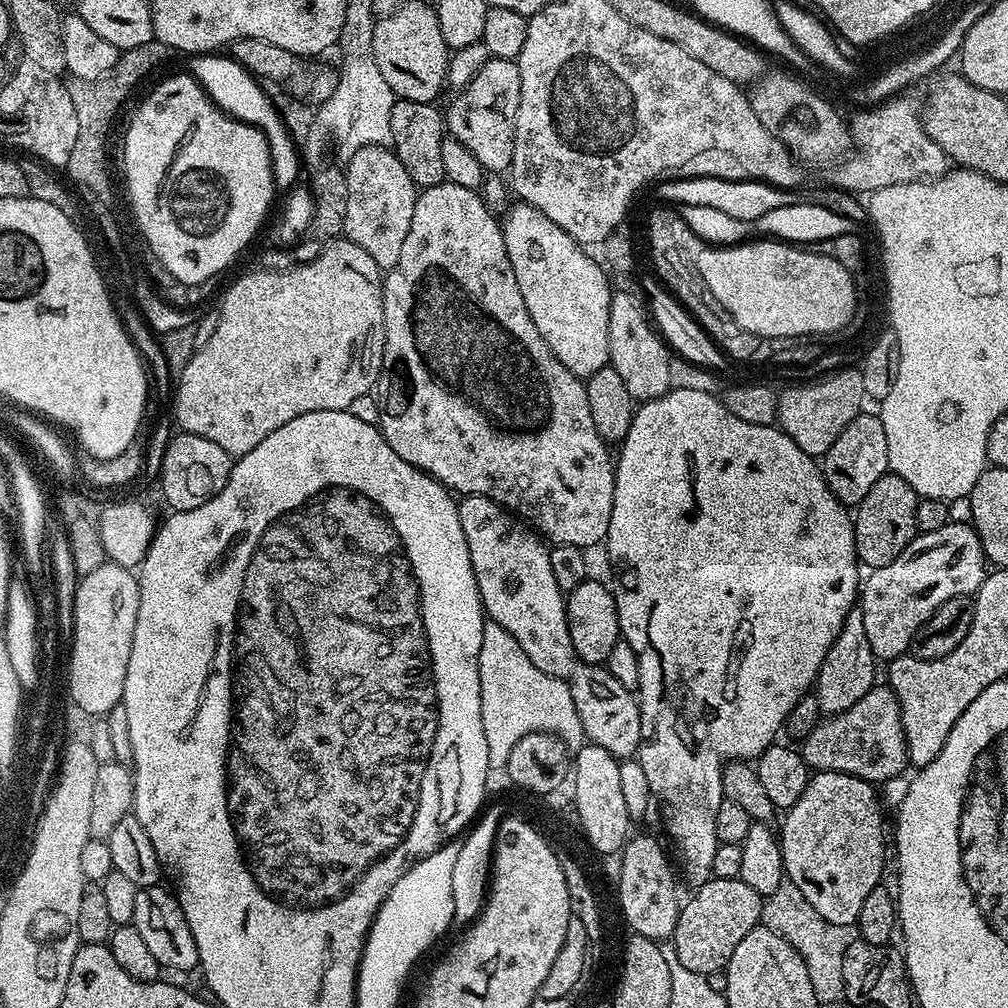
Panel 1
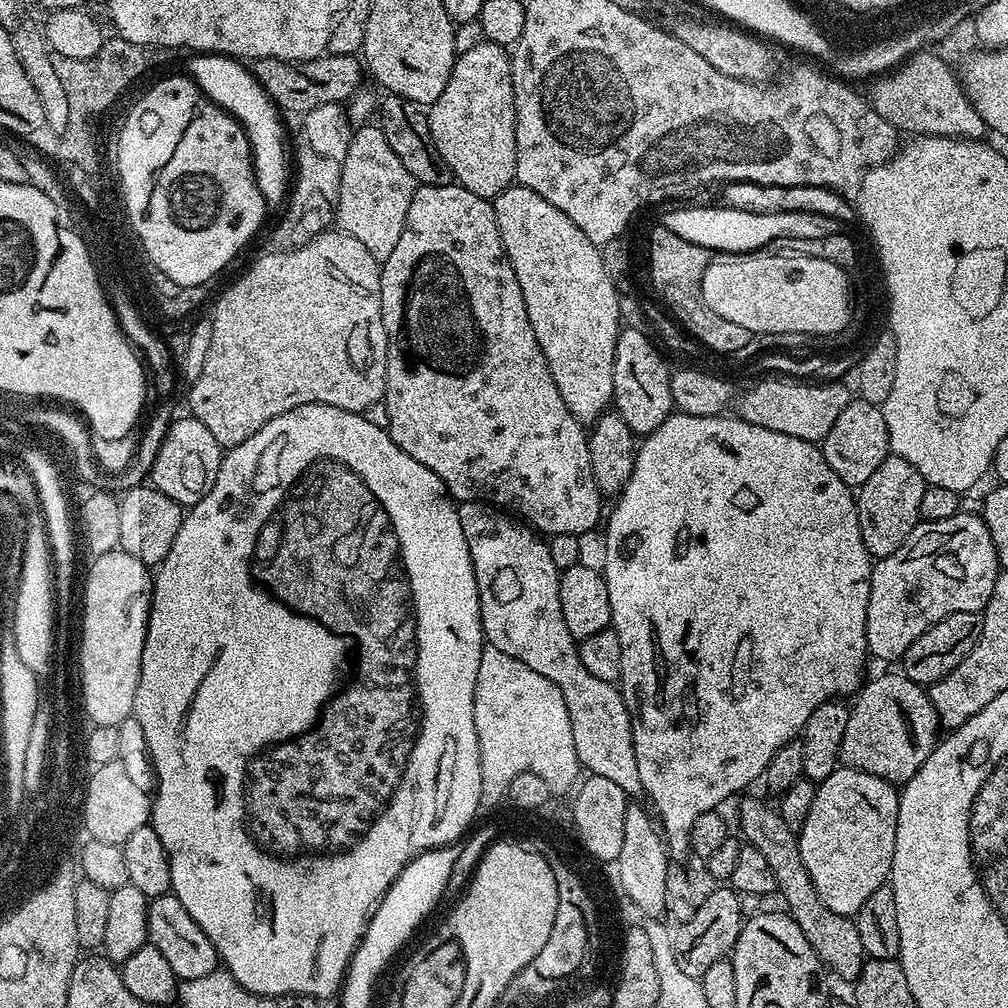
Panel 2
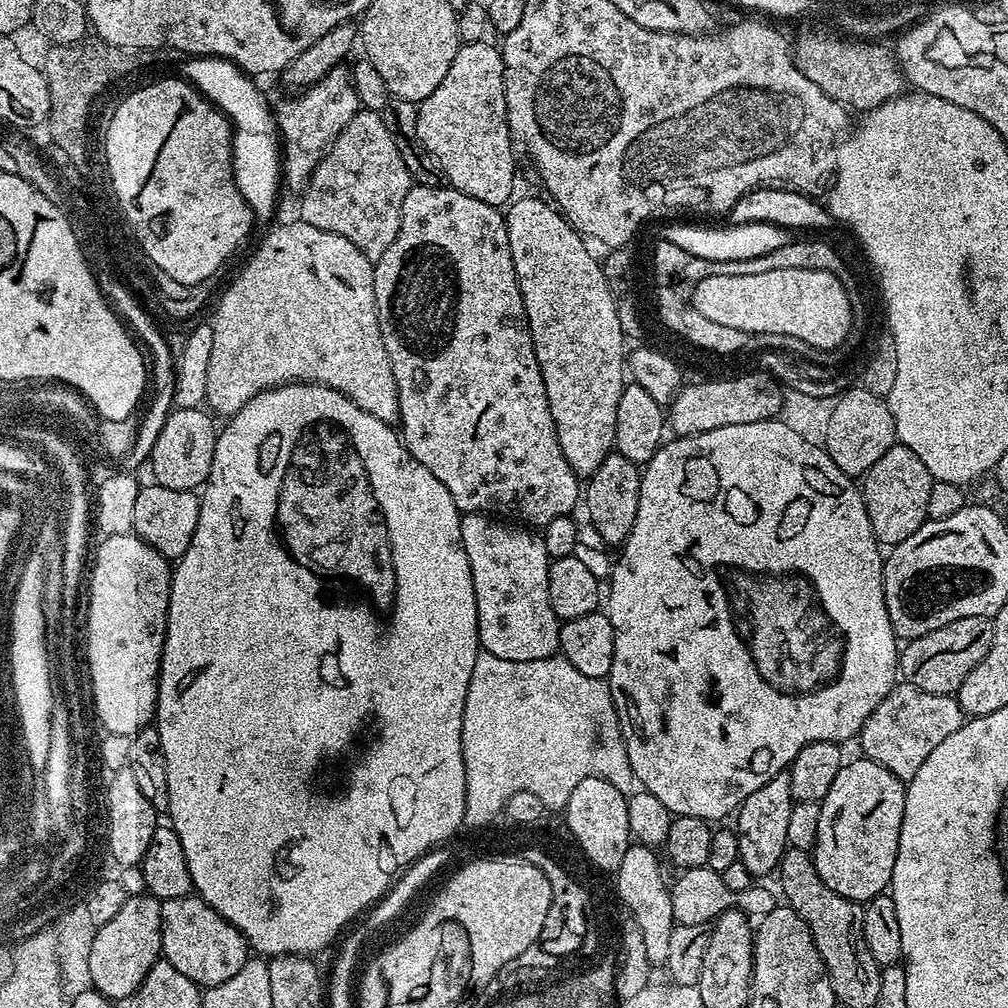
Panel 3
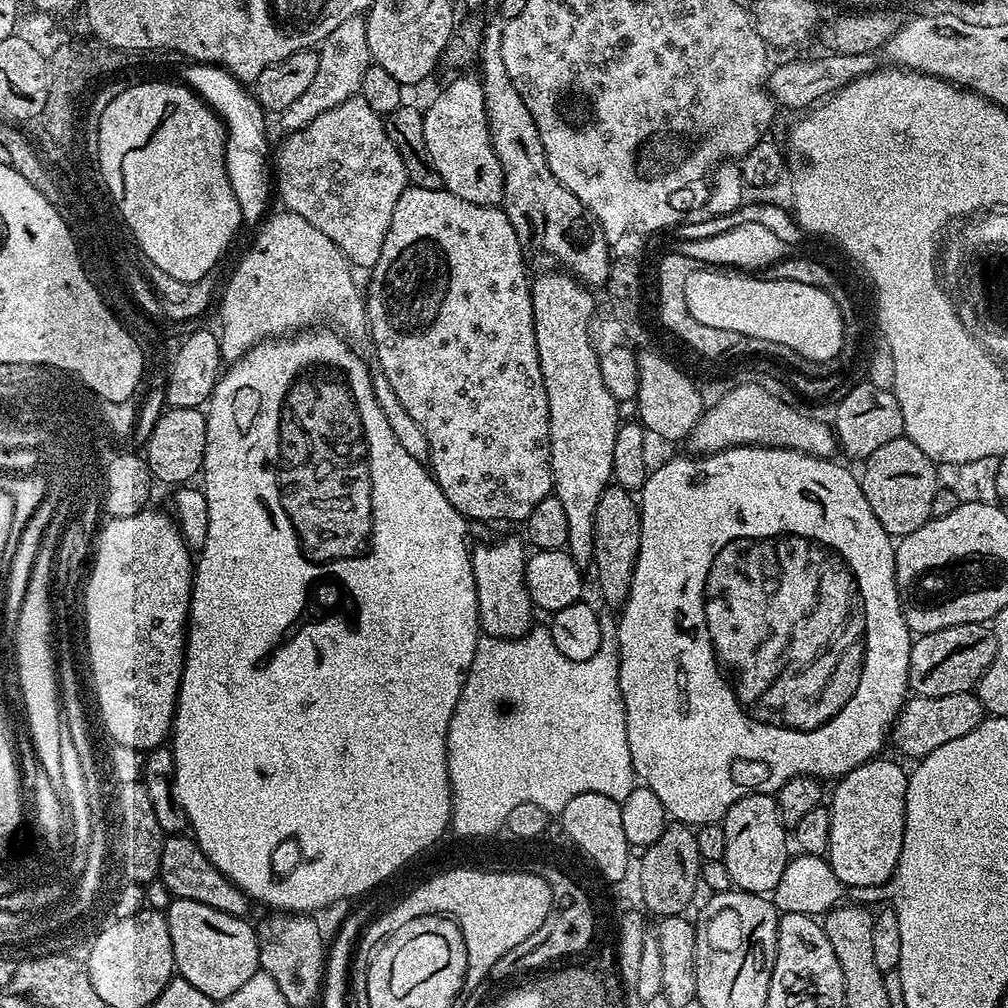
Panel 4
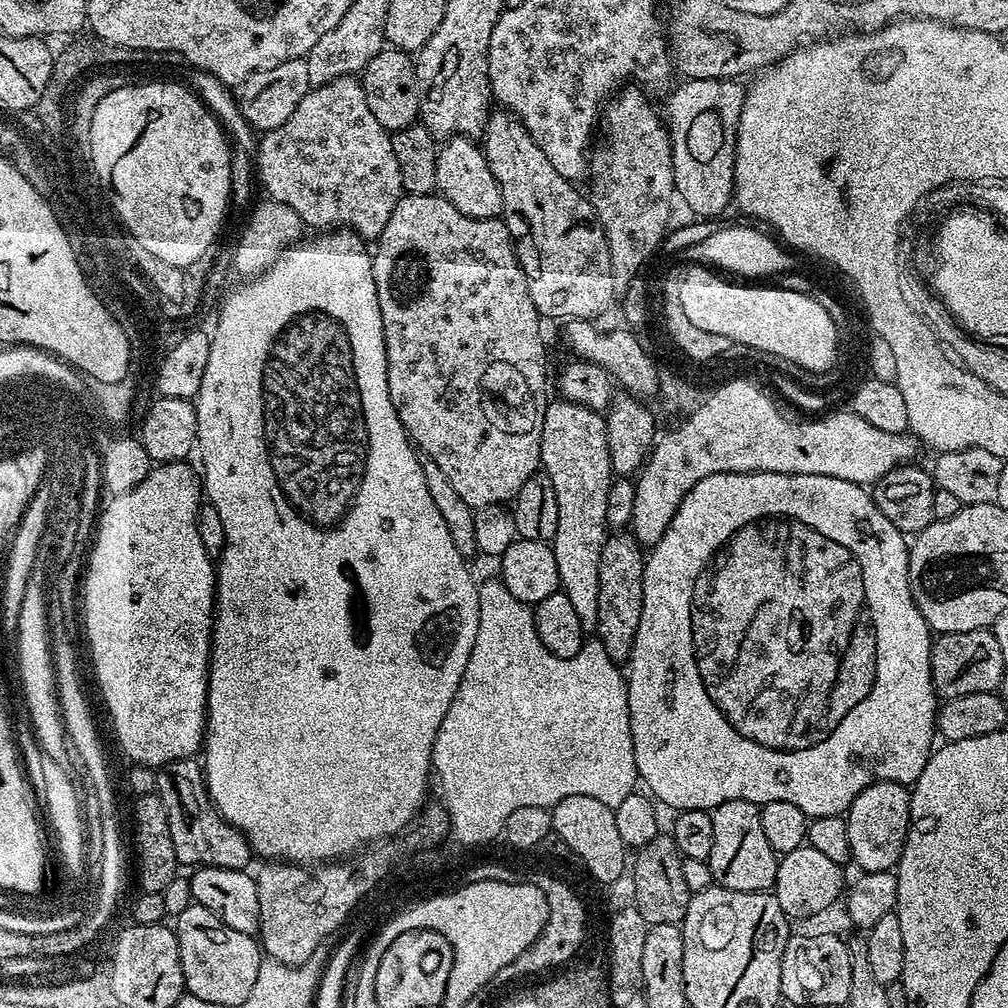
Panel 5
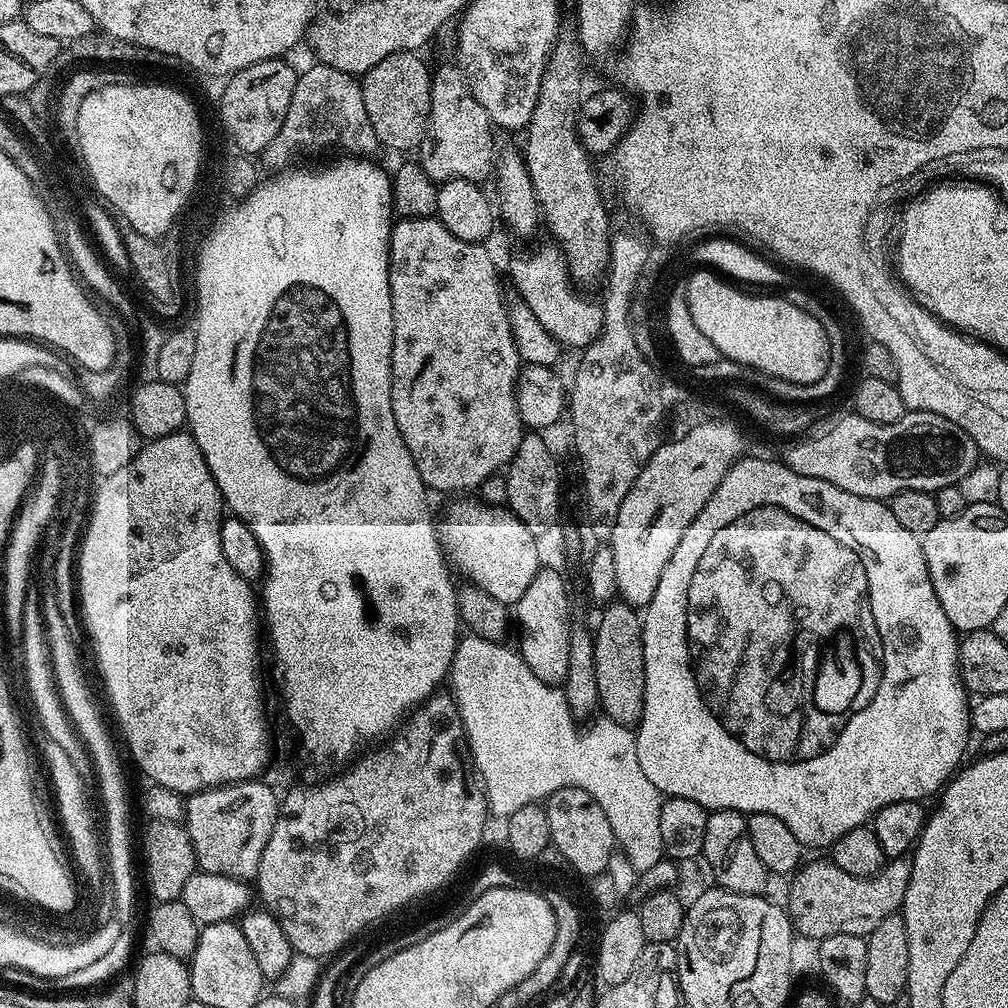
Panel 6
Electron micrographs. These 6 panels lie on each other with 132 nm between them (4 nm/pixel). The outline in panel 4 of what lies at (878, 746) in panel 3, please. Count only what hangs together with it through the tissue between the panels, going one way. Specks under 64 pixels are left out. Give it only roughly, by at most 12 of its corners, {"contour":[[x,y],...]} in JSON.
{"contour":[[975,691],[913,695],[890,740],[919,758],[970,734],[985,716]]}

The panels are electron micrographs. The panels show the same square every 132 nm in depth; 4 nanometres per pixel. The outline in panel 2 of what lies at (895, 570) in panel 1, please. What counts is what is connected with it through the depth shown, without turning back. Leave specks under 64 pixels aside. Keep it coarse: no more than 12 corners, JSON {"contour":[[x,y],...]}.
{"contour":[[983,515],[926,520],[872,565],[866,642],[899,661],[983,613],[1001,571]]}

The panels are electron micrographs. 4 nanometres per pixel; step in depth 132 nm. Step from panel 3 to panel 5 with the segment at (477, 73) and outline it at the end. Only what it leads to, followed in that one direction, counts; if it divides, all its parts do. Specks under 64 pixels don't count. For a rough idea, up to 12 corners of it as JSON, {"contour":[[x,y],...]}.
{"contour":[[475,139],[436,154],[436,192],[466,218],[504,215],[500,188]]}

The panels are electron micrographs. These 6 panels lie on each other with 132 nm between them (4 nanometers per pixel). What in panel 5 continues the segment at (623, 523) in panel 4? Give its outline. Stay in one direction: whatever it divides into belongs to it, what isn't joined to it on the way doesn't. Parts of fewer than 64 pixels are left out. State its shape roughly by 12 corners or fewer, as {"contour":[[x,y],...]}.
{"contour":[[609,535],[598,562],[598,643],[632,655],[645,559],[636,537]]}

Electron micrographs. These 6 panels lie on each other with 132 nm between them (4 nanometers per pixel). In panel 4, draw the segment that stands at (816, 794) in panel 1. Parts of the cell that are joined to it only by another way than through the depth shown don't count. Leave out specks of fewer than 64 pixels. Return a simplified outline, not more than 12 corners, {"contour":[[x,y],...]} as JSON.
{"contour":[[873,758],[835,781],[826,859],[841,885],[887,885],[908,772]]}

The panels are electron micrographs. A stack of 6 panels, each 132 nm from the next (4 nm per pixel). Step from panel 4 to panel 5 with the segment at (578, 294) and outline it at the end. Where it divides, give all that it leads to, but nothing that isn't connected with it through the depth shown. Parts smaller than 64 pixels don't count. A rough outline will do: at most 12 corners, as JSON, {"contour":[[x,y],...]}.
{"contour":[[556,398],[540,462],[550,541],[581,629],[598,618],[614,479],[606,420]]}

